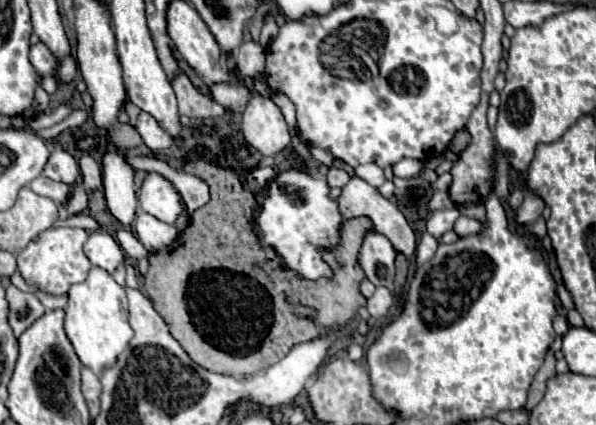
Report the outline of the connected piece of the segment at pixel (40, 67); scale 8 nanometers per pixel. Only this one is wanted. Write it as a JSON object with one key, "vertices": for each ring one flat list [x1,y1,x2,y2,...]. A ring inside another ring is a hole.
{"vertices":[[41,41,37,45,31,45,29,59,41,77,55,75,55,57,51,55,51,51,47,51,47,47]]}

